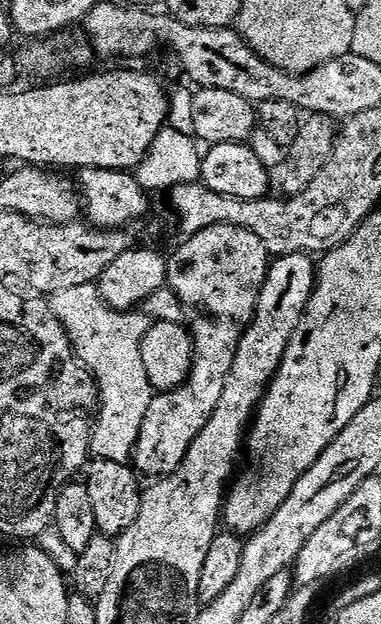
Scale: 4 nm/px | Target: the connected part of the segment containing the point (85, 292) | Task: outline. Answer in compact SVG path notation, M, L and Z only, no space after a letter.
M91 283L63 292L56 300L55 314L78 360L97 380L99 418L94 422L93 440L89 442L92 458L129 463L155 394L147 369L143 369L141 352L141 342L151 321L140 313L111 310L101 300L100 290Z

